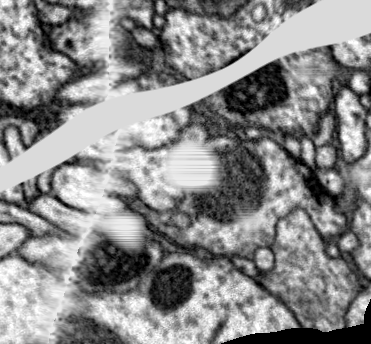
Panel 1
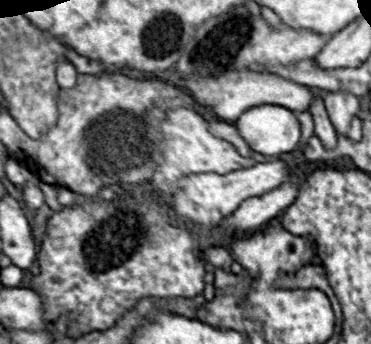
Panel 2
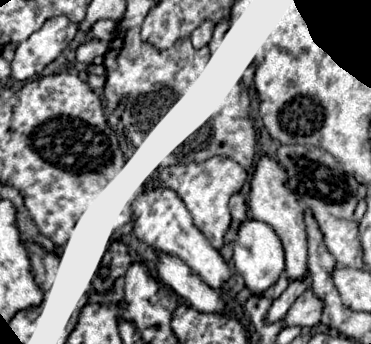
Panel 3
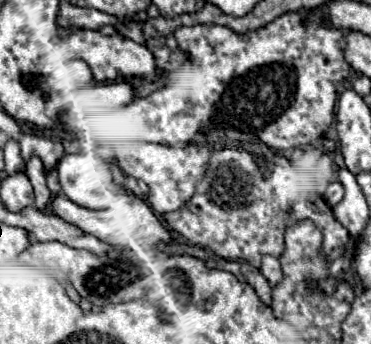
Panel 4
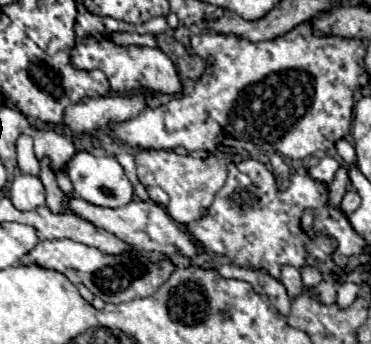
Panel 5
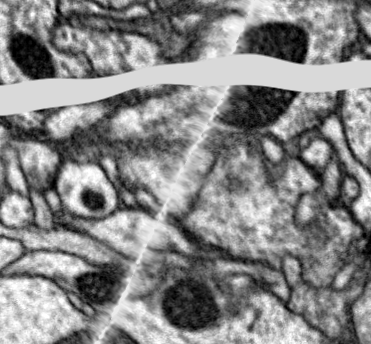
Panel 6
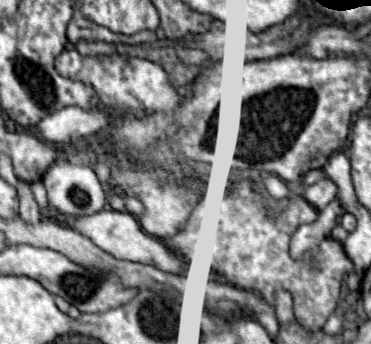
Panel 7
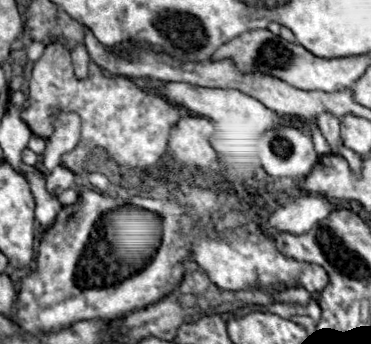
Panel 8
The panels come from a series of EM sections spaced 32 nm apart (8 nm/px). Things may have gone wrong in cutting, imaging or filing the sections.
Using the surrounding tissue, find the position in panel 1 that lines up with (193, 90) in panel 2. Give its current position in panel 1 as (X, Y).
(147, 228)

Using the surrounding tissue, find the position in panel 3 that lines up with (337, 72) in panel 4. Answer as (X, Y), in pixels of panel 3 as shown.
(6, 97)

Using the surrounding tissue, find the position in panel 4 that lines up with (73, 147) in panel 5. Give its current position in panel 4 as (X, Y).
(62, 151)

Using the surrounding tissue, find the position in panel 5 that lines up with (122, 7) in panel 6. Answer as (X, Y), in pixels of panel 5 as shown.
(143, 23)

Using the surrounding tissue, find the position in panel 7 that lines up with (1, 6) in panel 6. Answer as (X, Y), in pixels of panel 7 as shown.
(9, 29)

